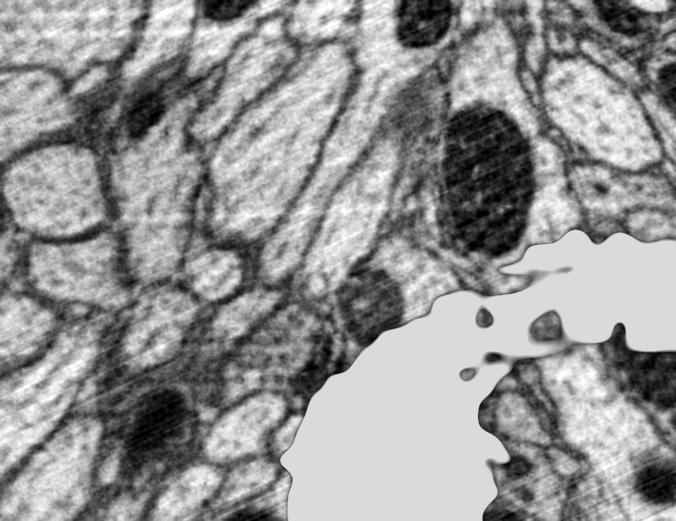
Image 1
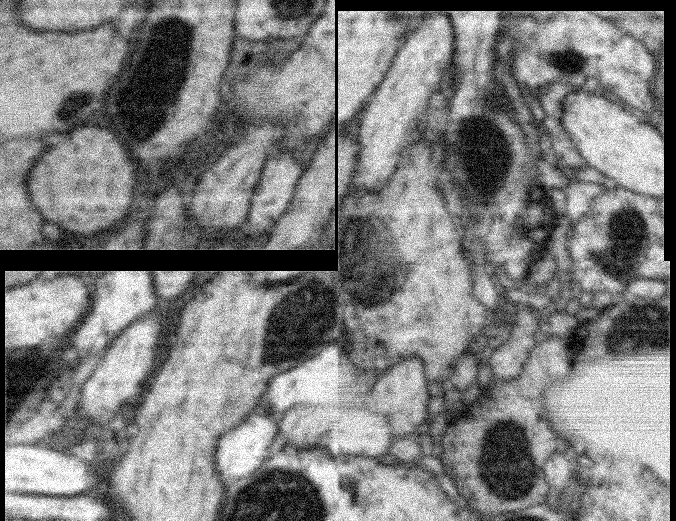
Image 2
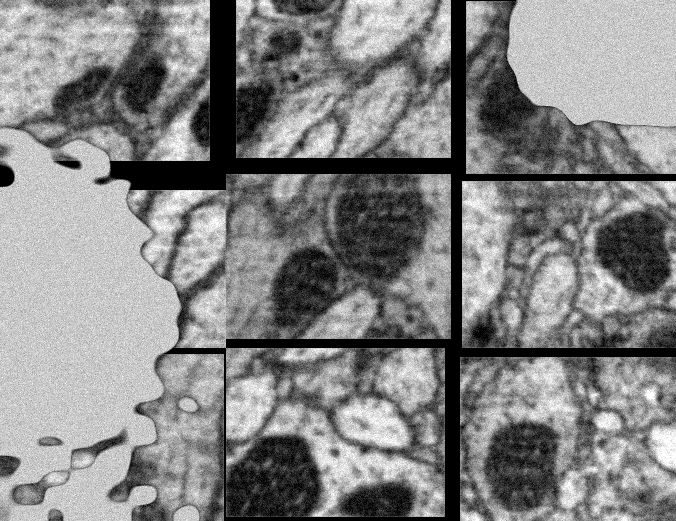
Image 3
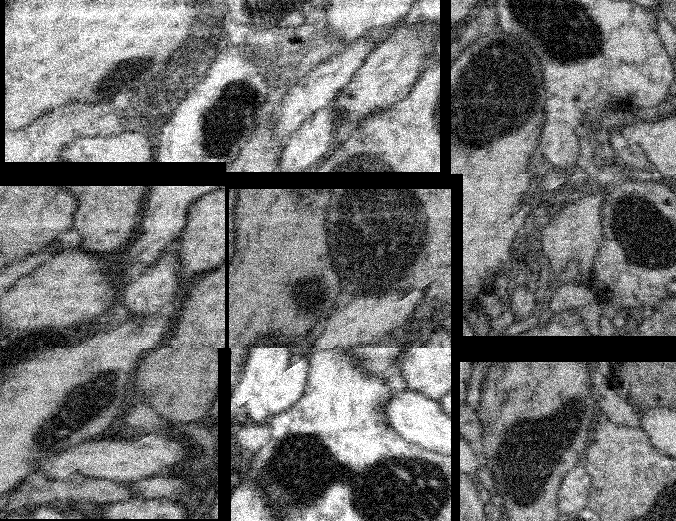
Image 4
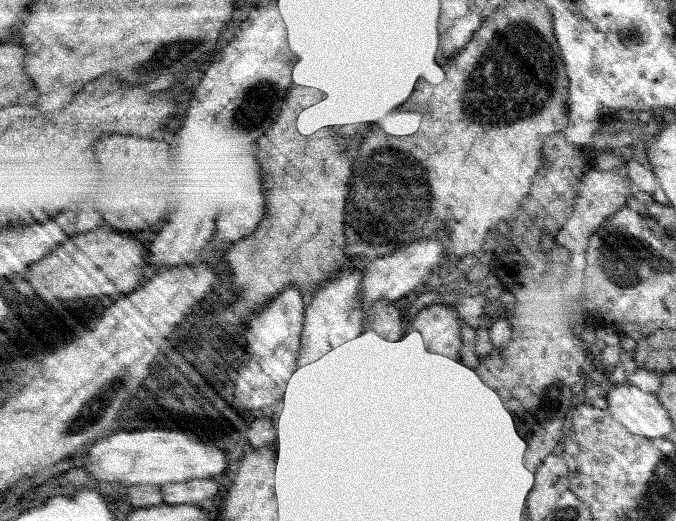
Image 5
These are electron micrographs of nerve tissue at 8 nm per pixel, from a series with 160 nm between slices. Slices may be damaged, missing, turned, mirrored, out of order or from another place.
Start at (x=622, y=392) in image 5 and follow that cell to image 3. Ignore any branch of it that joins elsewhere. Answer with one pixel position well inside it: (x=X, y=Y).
(x=669, y=444)

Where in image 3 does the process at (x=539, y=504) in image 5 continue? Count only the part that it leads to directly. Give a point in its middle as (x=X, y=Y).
(x=572, y=489)

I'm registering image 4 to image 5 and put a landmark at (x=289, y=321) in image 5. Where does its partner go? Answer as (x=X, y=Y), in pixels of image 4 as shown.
(x=282, y=341)

